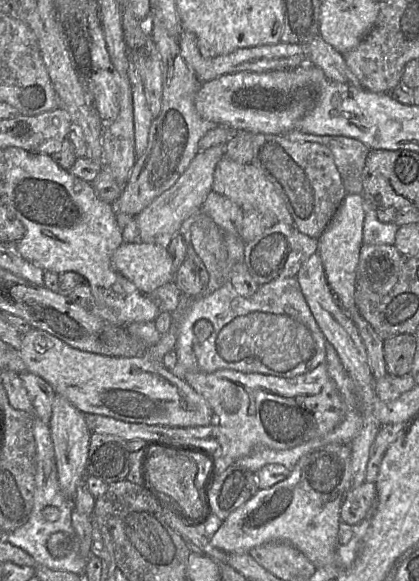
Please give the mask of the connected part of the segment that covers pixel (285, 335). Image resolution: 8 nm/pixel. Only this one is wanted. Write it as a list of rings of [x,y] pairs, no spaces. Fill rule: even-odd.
[[[296,277],[261,285],[250,297],[239,295],[227,282],[189,306],[178,327],[175,351],[178,363],[170,372],[182,380],[187,372],[212,373],[220,369],[293,378],[324,363],[326,338]]]

